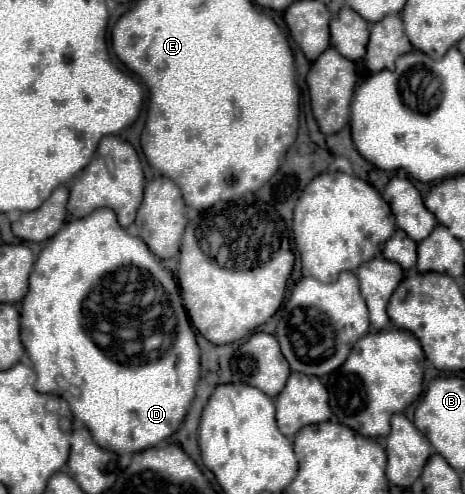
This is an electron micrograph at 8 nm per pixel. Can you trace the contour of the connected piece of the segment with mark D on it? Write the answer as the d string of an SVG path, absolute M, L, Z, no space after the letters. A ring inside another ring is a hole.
M96 209L92 211L88 217L82 217L82 219L74 219L74 221L68 221L48 243L46 247L40 251L36 263L34 263L34 269L30 273L30 285L28 285L28 293L22 301L22 343L28 357L30 357L30 363L38 375L38 381L36 381L36 391L40 393L57 393L63 397L69 404L70 411L74 417L78 417L92 433L92 437L96 439L96 443L100 443L100 447L108 447L110 451L116 451L116 453L136 453L136 451L144 451L144 447L154 447L158 445L162 439L170 437L182 423L192 399L194 399L194 391L196 391L196 383L200 379L200 349L196 345L196 337L194 337L194 331L190 327L190 321L188 321L188 315L182 307L182 301L180 301L180 295L178 295L178 285L176 281L172 279L172 273L166 271L160 263L160 259L156 259L156 255L152 255L152 251L148 251L146 243L140 239L140 237L134 237L130 233L126 233L118 219L116 219L116 213L112 209ZM126 319L126 321L138 321L142 325L150 325L150 329L156 329L156 325L162 325L162 343L160 343L160 359L144 359L142 355L136 357L136 359L112 359L110 355L106 355L106 351L96 345L94 341L94 333L110 333L108 329L112 329L112 323L114 321L120 321Z

